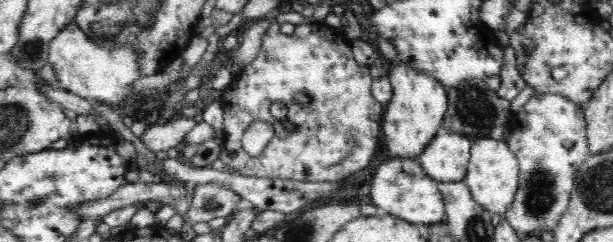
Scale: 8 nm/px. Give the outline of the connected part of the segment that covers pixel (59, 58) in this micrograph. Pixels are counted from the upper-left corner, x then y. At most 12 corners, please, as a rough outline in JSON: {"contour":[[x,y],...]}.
{"contour":[[76,21],[49,44],[59,88],[119,104],[139,51],[94,44]]}

